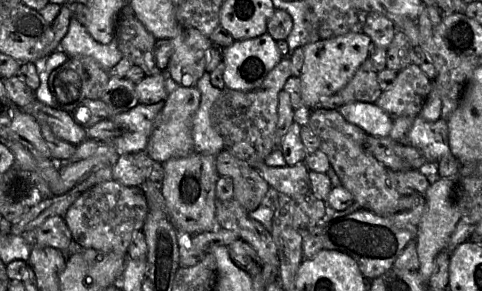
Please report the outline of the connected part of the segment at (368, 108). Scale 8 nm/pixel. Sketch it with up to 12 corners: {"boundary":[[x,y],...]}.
{"boundary":[[376,103],[338,111],[369,136],[387,137],[393,120]]}

